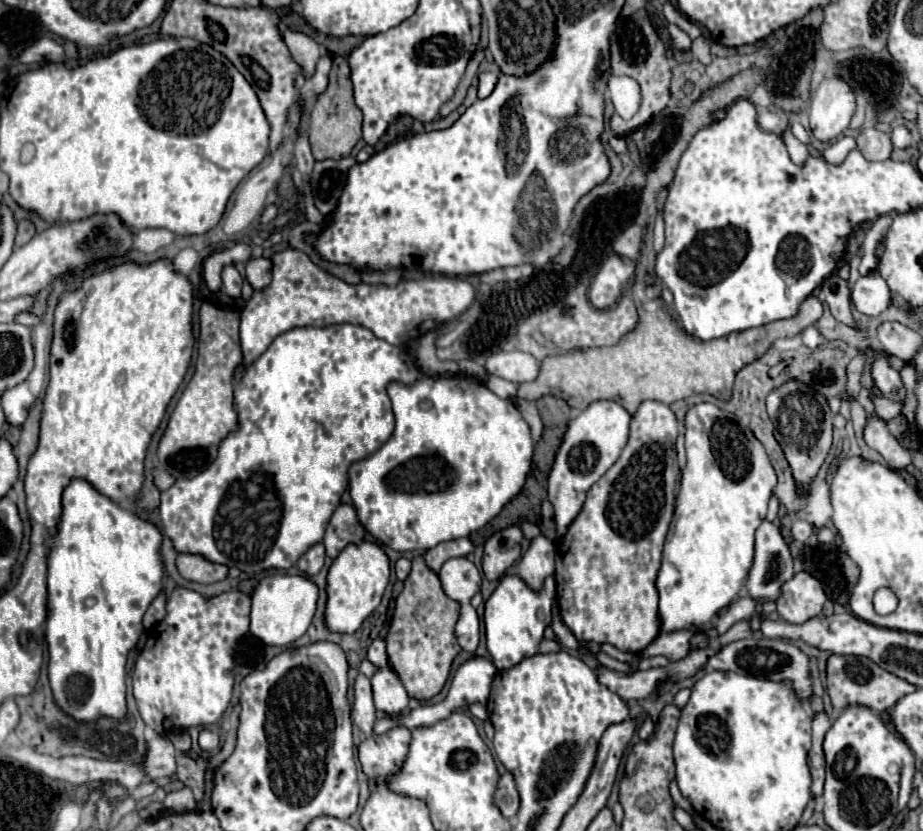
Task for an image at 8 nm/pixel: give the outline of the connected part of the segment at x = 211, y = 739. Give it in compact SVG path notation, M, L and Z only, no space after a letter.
M203 730L199 734L199 746L201 746L203 752L215 752L215 750L219 750L219 744L221 744L221 740L219 740L217 732Z

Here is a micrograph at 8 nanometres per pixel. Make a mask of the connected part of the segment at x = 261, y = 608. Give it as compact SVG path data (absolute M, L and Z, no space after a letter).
M299 574L265 576L253 592L251 604L251 634L269 646L287 646L303 636L317 610L319 588L311 578Z

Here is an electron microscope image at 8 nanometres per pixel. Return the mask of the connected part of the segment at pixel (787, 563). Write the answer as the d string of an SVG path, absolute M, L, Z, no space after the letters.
M765 520L755 534L755 560L753 560L753 566L749 570L745 592L755 602L761 602L761 600L777 602L777 598L781 596L781 586L787 580L791 580L793 576L795 576L795 570L793 570L793 556L791 556L789 546L785 544L781 530L773 522Z

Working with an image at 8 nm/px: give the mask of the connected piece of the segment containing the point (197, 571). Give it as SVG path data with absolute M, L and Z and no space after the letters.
M179 554L177 558L179 574L187 580L199 580L203 584L225 580L229 568L225 564L215 564L203 558L201 554Z

